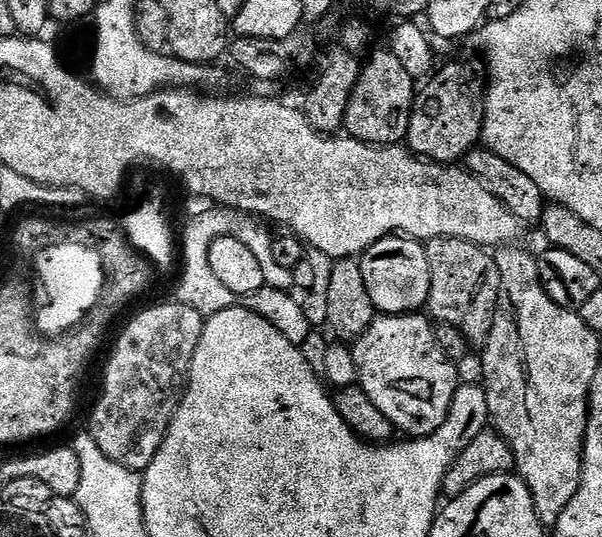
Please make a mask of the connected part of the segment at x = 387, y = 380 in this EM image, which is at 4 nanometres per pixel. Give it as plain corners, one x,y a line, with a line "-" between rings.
406,313
402,317
375,316
374,321
353,342
358,372
357,384
394,424
395,430
411,438
428,437
442,425
460,384
455,362
446,358
434,338
434,325
425,316

